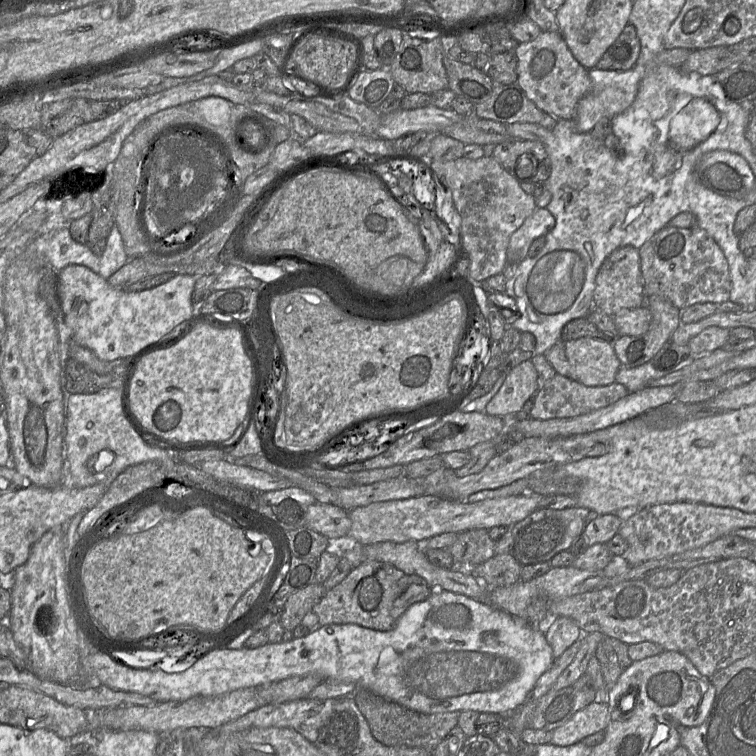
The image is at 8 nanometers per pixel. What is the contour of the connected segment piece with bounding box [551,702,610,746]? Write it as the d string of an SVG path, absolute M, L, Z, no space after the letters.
M592 702L577 711L562 726L552 731L551 744L569 746L588 735L606 730L610 722L609 706L605 702Z

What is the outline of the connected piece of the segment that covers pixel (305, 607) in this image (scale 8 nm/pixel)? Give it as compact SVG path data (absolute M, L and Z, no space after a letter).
M310 584L293 594L285 601L284 610L279 622L285 630L292 630L301 624L303 617L317 604L325 595L322 584Z

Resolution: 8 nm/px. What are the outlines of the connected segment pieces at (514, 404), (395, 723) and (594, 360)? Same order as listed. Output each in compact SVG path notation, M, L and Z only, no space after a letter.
M531 359L523 361L506 375L499 391L486 405L485 412L499 417L516 414L540 386L541 381Z
M357 688L352 698L368 721L374 738L386 746L422 747L433 750L458 724L460 712L424 714L408 709L363 688Z
M581 337L570 341L559 341L543 355L558 374L586 386L605 386L614 383L616 373L621 367L612 340Z

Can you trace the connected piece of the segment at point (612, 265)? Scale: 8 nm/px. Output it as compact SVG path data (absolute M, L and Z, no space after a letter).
M624 246L614 250L603 262L596 276L593 306L610 316L620 311L641 307L644 304L644 285L639 250Z

